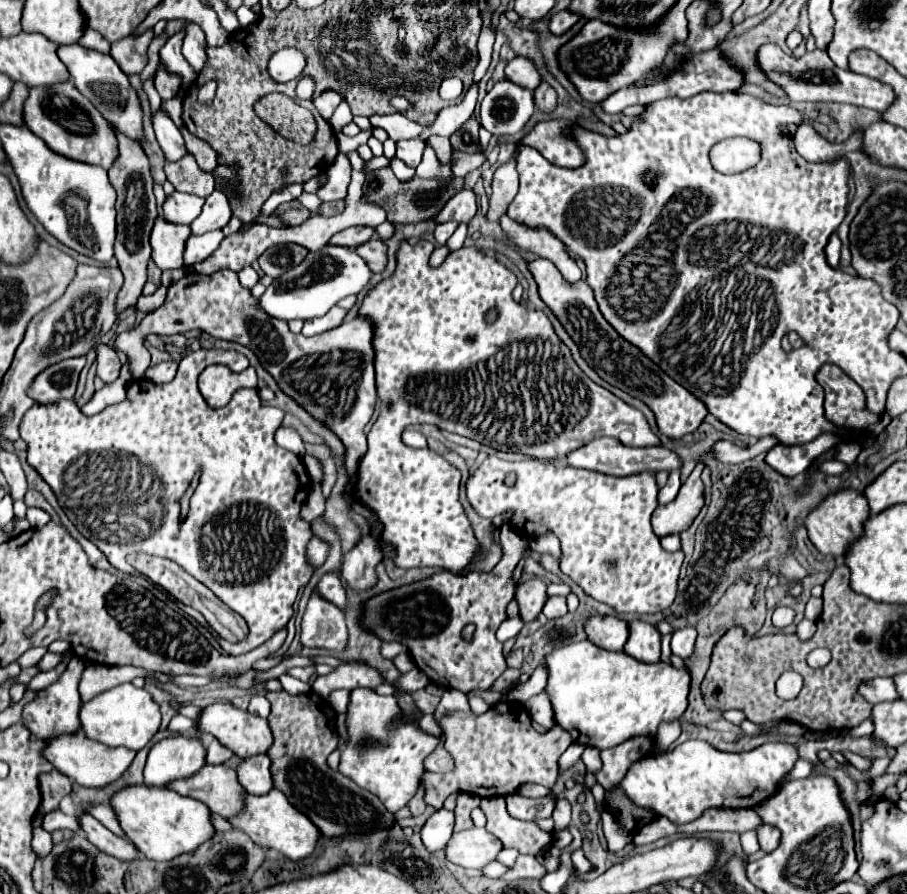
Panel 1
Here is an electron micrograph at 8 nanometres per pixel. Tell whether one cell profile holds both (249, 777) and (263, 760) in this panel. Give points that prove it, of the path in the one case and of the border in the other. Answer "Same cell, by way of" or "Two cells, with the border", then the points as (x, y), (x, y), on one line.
Same cell, by way of (262, 773)

